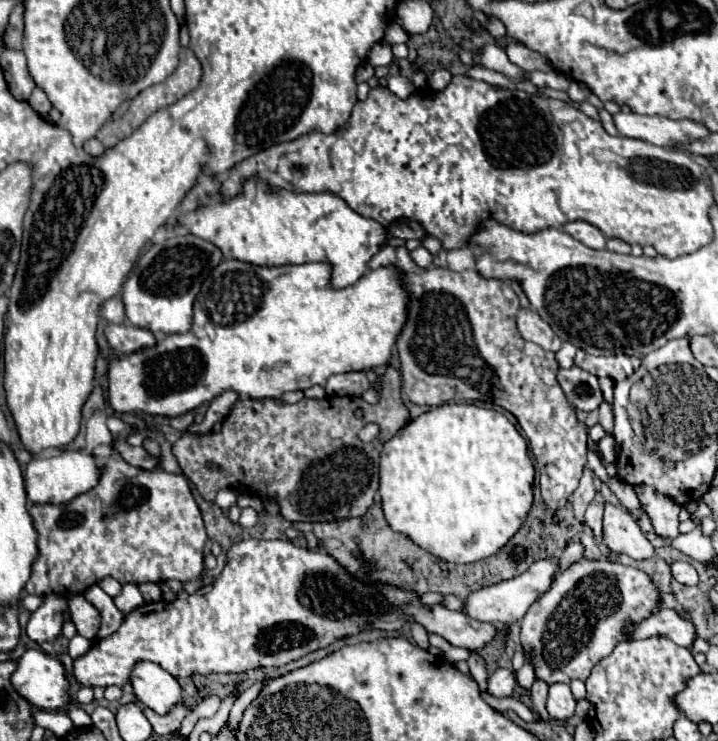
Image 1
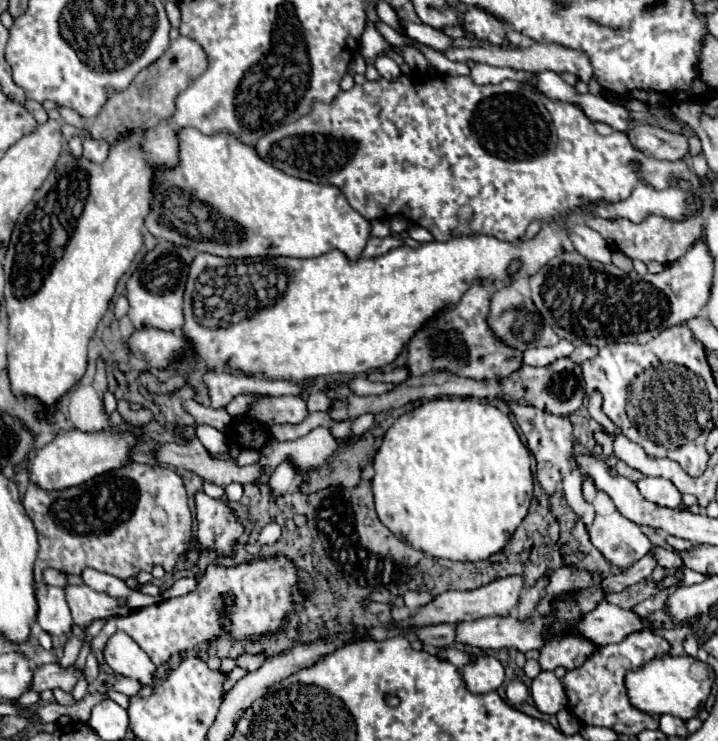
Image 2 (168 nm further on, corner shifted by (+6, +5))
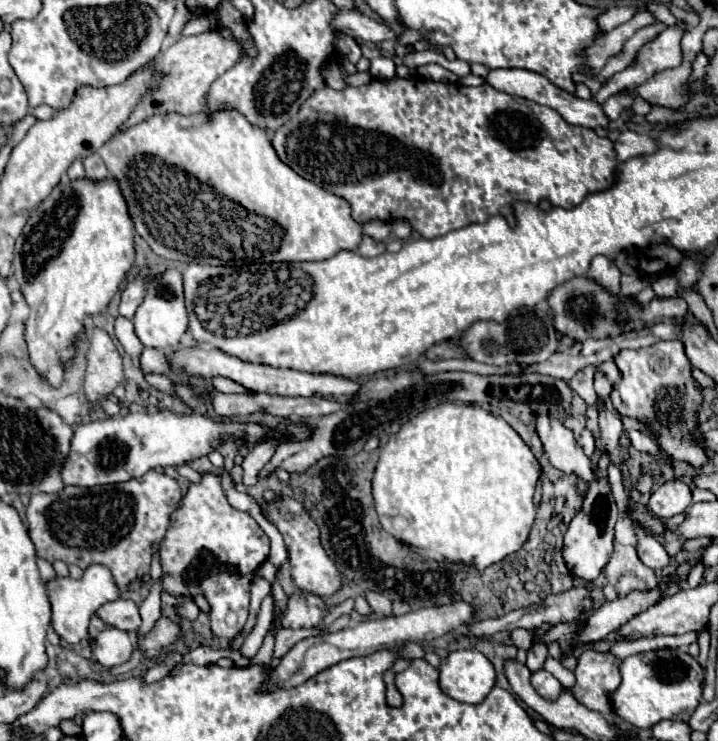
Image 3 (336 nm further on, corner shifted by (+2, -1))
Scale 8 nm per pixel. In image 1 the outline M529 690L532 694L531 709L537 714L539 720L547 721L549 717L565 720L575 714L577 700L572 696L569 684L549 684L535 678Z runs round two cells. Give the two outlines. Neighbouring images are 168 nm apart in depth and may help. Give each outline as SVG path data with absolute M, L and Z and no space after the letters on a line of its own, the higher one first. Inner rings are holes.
M535 678L529 690L532 694L531 709L537 714L539 720L547 721L549 719L549 713L546 709L546 698L548 696L549 683L542 681L542 679Z
M549 684L548 696L546 698L546 709L549 717L556 720L565 720L572 717L576 710L576 698L572 696L569 684Z

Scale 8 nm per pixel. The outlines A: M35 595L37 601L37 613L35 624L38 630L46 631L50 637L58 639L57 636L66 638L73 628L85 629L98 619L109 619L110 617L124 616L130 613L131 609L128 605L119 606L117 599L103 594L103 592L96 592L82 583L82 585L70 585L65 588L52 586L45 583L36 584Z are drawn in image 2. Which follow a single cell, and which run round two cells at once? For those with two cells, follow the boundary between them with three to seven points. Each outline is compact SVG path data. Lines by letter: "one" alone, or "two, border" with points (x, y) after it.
A: two, border (64, 588), (64, 597), (74, 627)

